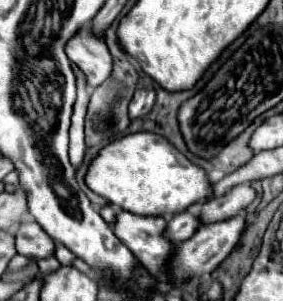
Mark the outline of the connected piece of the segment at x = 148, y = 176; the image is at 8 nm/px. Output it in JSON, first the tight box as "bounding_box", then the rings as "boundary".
{"bounding_box":[85,132,211,216],"boundary":[[[151,132],[127,134],[101,148],[89,162],[85,184],[109,204],[139,216],[177,214],[211,196],[207,174],[175,150],[167,138]]]}

